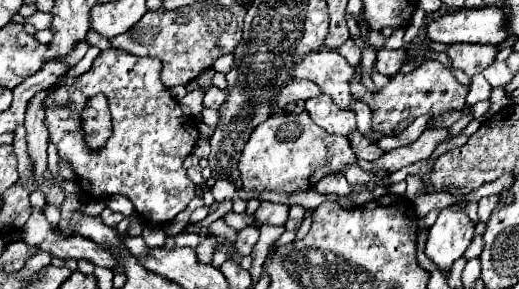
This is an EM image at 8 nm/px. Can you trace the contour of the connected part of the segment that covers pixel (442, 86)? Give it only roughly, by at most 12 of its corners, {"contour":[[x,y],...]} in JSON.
{"contour":[[424,60],[368,90],[362,68],[350,94],[372,110],[372,130],[396,136],[404,120],[462,110],[468,88]]}

